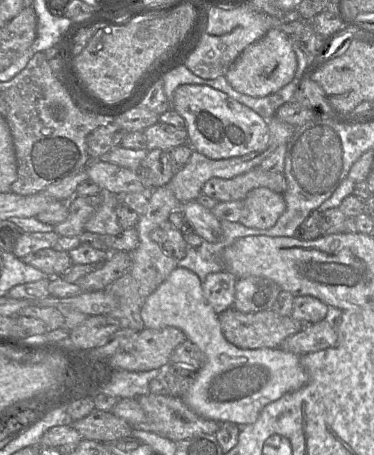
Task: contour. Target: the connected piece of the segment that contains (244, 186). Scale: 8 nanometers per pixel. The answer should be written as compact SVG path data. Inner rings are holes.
M259 166L233 178L210 178L202 187L202 193L217 200L226 202L243 200L255 188L266 187L278 193L286 190L286 179L283 173L269 172Z

